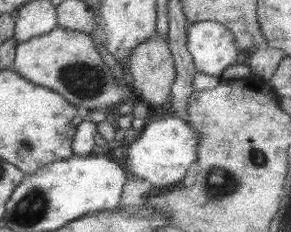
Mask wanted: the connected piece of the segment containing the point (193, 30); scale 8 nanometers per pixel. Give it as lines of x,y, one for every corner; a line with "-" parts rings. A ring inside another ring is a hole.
198,21
189,23
186,30
187,51
198,72
219,77
227,67
235,64
239,49
235,45
233,33
218,21

